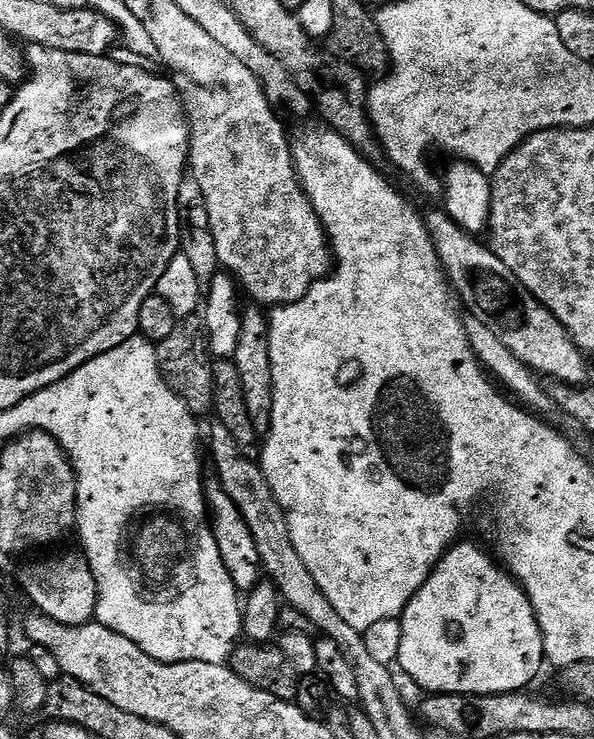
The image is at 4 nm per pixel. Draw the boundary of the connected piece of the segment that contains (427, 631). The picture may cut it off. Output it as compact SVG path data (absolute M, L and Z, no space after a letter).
M457 542L444 553L444 557L437 562L436 569L426 578L426 582L410 598L402 615L399 617L402 626L402 650L398 668L401 668L414 683L428 694L441 692L442 694L502 694L503 692L519 692L527 689L528 683L540 672L540 667L545 667L546 657L544 655L544 635L540 633L540 624L536 620L536 611L532 600L524 592L522 585L517 582L511 572L505 570L491 555L487 556L476 544L464 544Z

